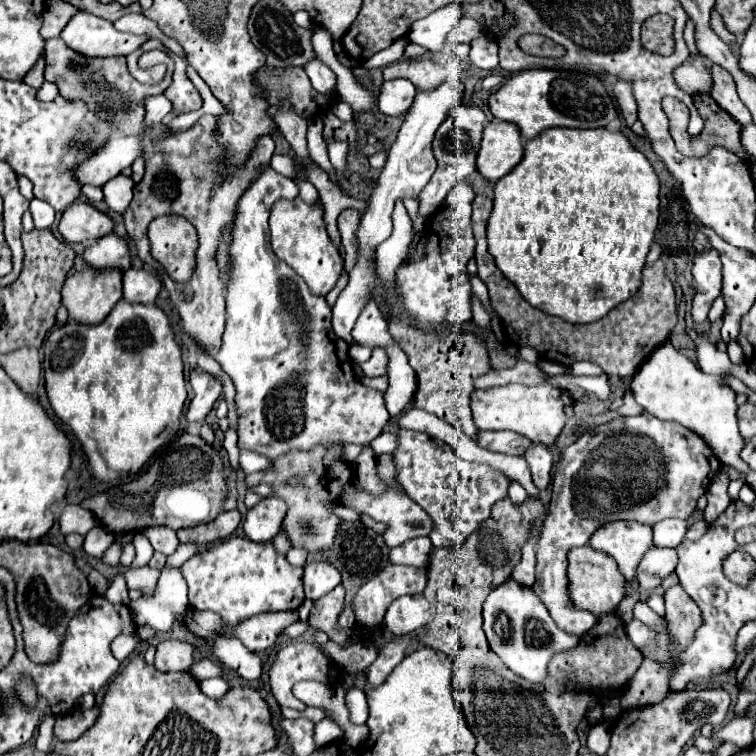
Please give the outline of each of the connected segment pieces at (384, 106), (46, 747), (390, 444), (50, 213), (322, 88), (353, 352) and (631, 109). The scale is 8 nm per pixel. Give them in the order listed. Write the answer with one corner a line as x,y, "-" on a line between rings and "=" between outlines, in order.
404,78
384,82
378,96
378,110
386,116
402,116
412,106
414,96
416,96
414,84
=
44,716
44,720
40,720
40,736
36,740
36,748
42,752
50,752
52,748
52,726
54,726
54,718
52,716
=
382,432
376,440
372,440
372,442
368,444
368,448
374,450
376,456
380,456
380,454
388,454
388,452
392,452
392,450
396,448
396,434
=
33,198
30,201
29,211
31,212
35,228
49,228
55,220
54,209
47,202
40,199
=
314,52
312,60
304,66
312,86
318,90
318,92
336,92
336,76
334,72
318,58
318,54
=
352,346
352,348
350,348
350,356
352,356
352,360
358,362
358,364
366,362
366,360
370,358
370,354
372,354
372,348
370,348
370,346
=
616,82
616,86
614,86
614,96
616,96
618,108
620,108
620,114
622,114
624,122
626,122
626,126
632,126
632,124
636,122
636,102
634,102
630,84
626,84
626,82

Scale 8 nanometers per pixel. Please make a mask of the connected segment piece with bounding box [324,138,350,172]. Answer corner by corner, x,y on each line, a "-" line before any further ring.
326,140
326,146
328,146
328,154
330,154
330,162
334,164
336,170
342,170
346,172
346,158
348,158
348,144
342,142
342,140

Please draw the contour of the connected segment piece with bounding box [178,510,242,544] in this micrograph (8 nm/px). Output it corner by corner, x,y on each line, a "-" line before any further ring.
238,510
220,512
220,516
216,516
212,522
178,530
178,538
180,542
202,542
202,544
222,540
222,538
228,538
240,526
240,520
242,518

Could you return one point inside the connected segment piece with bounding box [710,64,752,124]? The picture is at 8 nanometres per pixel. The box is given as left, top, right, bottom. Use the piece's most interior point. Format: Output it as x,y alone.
724,90

